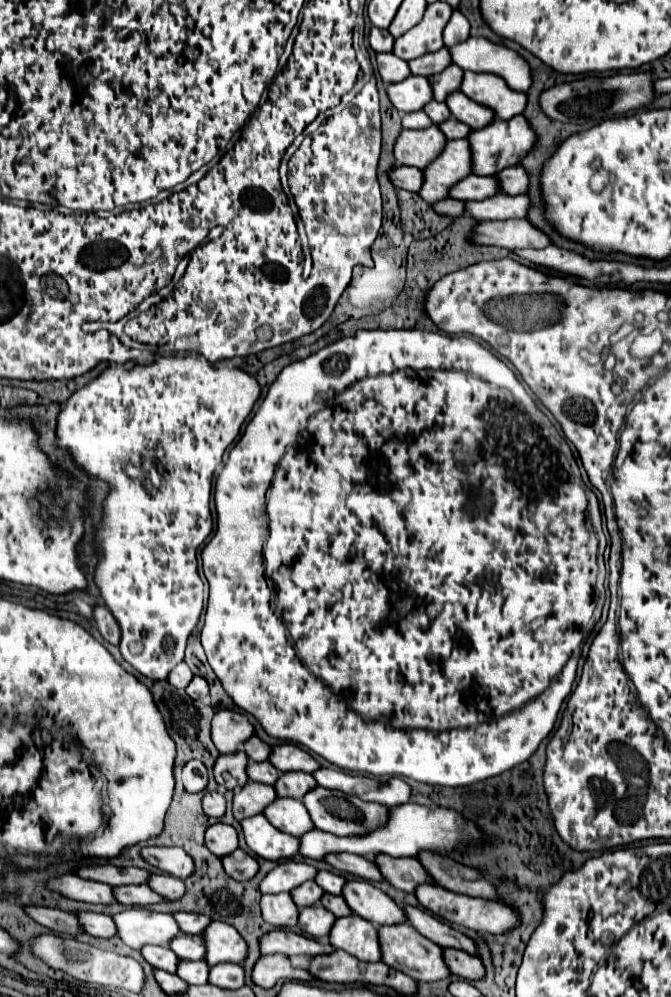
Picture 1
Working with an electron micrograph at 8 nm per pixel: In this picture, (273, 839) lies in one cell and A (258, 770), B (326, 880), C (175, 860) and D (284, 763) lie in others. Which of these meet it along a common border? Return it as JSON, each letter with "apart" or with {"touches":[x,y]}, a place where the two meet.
{"A":"apart","B":"apart","C":"apart","D":"apart"}

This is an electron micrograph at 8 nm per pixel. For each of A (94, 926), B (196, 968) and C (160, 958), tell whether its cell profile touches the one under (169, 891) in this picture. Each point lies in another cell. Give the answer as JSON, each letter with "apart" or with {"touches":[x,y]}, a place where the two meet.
{"A":"apart","B":"apart","C":"apart"}

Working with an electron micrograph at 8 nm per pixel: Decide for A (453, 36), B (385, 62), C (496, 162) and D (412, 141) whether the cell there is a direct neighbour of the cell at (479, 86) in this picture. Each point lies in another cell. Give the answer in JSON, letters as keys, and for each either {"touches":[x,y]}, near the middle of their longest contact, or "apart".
{"A":"apart","B":"apart","C":{"touches":[508,118]},"D":"apart"}

